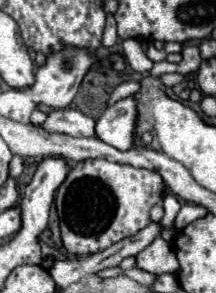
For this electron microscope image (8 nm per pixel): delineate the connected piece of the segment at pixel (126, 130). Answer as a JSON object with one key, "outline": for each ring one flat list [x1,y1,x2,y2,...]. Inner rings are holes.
{"outline":[[126,97,108,107,96,121,96,137,118,151,128,151,134,141,136,127,136,101]]}

